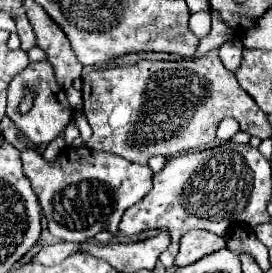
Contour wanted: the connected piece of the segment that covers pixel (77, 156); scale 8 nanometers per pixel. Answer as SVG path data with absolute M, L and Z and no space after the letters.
M66 147L52 163L44 161L36 151L24 149L21 161L48 219L48 231L62 241L82 243L98 231L116 233L122 213L152 189L152 171L148 165L130 163L112 153L96 153L88 147Z

